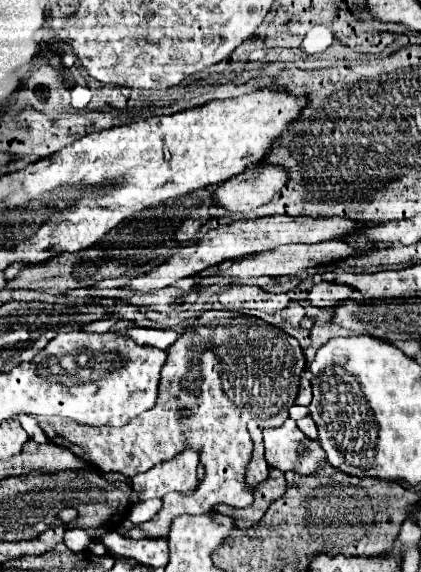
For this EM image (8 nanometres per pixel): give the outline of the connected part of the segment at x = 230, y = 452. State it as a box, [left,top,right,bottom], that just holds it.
[36,310,306,538]

